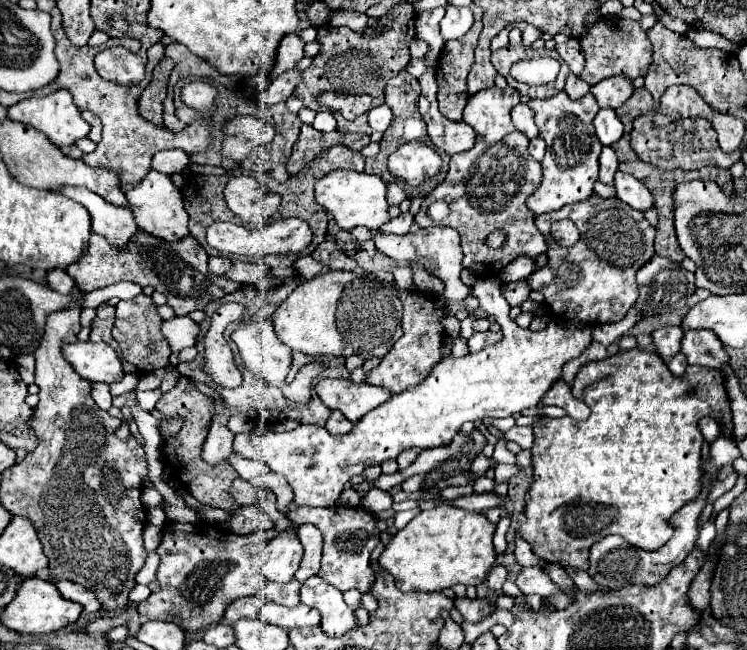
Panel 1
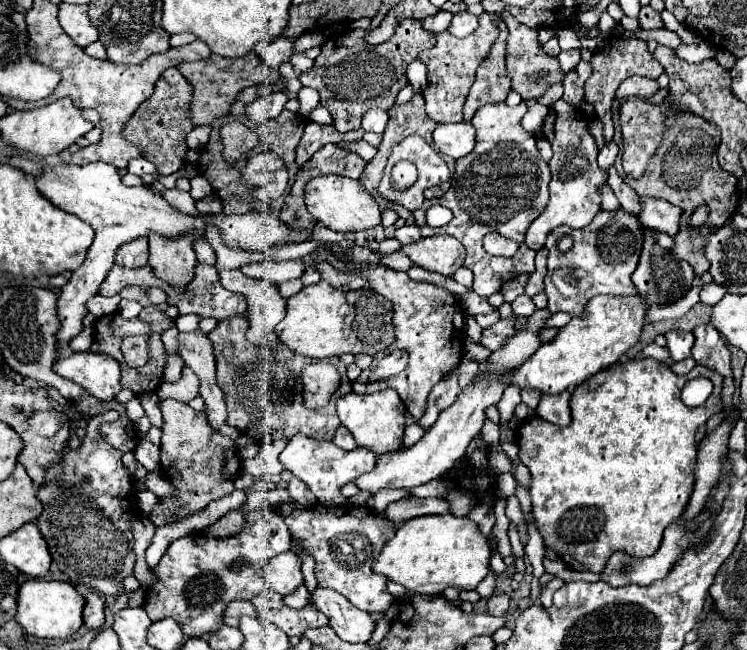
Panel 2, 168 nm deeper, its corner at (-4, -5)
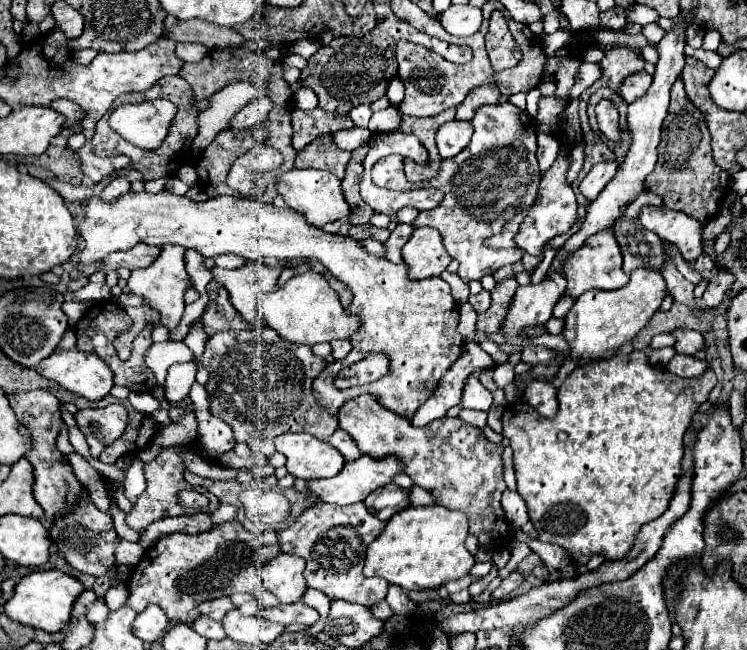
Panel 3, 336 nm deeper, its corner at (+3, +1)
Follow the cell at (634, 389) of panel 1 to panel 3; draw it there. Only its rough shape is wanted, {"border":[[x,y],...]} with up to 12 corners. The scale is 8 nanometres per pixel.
{"border":[[578,365],[508,405],[518,493],[578,567],[668,509],[716,373]]}

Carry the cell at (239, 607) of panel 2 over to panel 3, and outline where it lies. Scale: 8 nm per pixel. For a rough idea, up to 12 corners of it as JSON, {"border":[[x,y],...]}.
{"border":[[228,597],[200,605],[200,613],[216,621],[234,609]]}

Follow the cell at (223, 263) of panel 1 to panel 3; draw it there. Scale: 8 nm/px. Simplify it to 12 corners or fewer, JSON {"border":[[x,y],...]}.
{"border":[[248,261],[212,269],[244,321],[262,327],[258,299],[276,289],[278,267]]}

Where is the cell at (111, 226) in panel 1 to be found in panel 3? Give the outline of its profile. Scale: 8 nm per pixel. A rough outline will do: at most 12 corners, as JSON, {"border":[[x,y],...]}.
{"border":[[138,243],[130,251],[110,253],[102,271],[148,267],[158,249]]}

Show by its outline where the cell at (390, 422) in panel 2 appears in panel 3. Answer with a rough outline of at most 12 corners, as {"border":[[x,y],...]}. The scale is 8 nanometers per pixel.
{"border":[[360,395],[340,429],[404,461],[480,545],[508,545],[504,447],[440,417],[418,429]]}

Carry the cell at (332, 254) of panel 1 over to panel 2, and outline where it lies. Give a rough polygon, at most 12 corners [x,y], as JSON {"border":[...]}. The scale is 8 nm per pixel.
{"border":[[319,263],[315,269],[321,277],[339,291],[357,291],[365,279],[337,271],[329,263]]}

